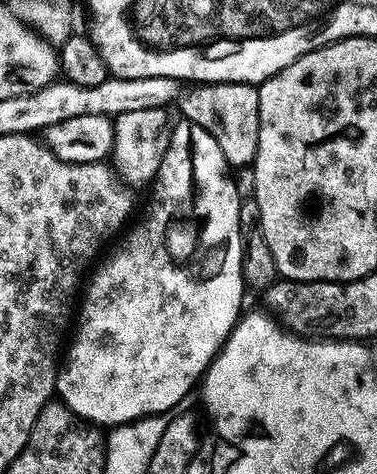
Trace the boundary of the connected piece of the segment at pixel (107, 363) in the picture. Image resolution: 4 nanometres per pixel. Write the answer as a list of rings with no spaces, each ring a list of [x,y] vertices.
[[[179,118],[173,124],[166,152],[160,161],[158,177],[152,187],[154,195],[158,199],[152,200],[150,212],[134,228],[131,226],[117,240],[117,243],[119,242],[118,248],[106,260],[103,258],[93,268],[93,271],[95,270],[94,276],[92,276],[92,271],[80,295],[80,306],[76,311],[76,326],[73,328],[73,331],[75,330],[74,340],[71,343],[69,340],[64,351],[64,365],[58,368],[56,395],[68,409],[72,409],[74,415],[79,415],[87,423],[95,425],[133,423],[135,419],[145,419],[151,415],[173,412],[177,408],[174,406],[193,387],[195,390],[199,386],[203,374],[210,368],[210,362],[222,350],[227,337],[230,336],[231,329],[234,328],[235,323],[243,314],[242,291],[244,292],[244,284],[242,282],[242,226],[240,225],[240,205],[243,196],[238,195],[238,187],[234,184],[233,177],[226,175],[226,171],[228,172],[228,164],[224,153],[220,153],[220,145],[216,145],[216,141],[204,129],[200,129],[200,125],[190,122],[188,119]]]

